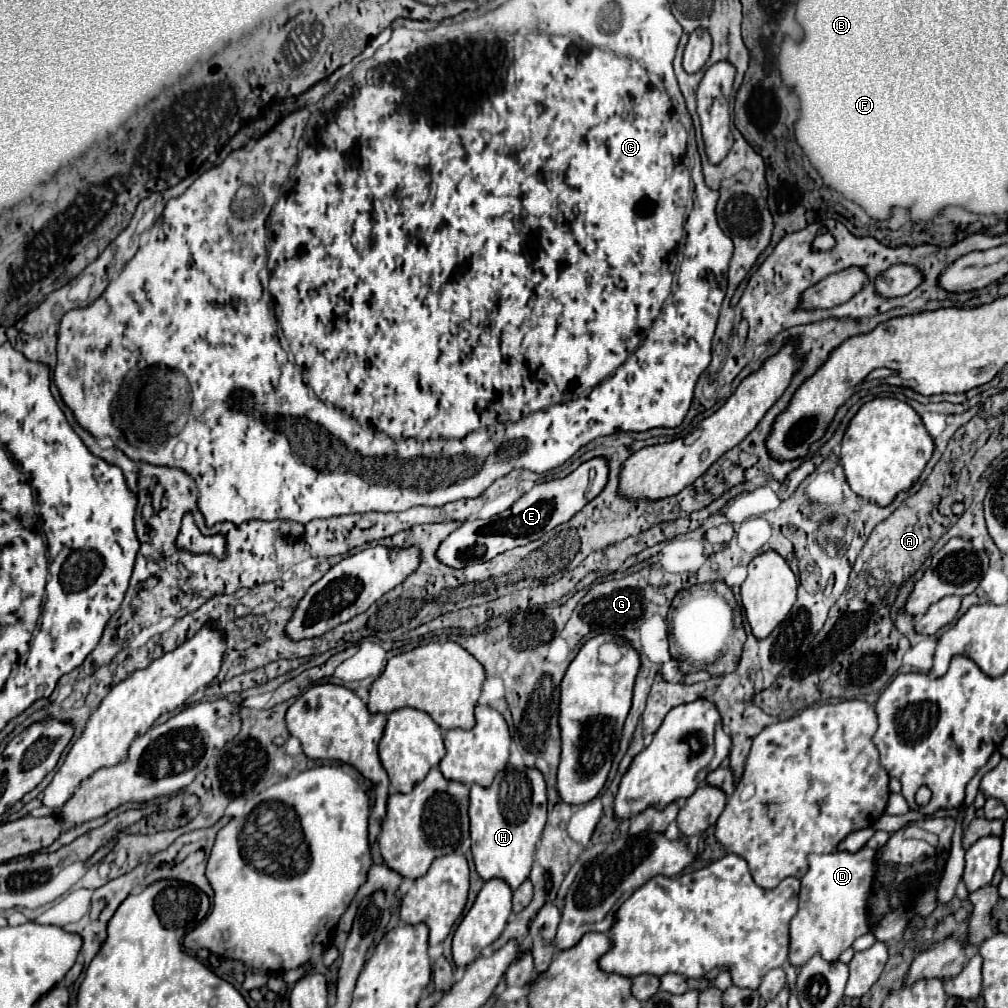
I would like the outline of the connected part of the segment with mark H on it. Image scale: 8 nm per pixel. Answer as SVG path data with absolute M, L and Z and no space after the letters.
M505 769L497 773L489 789L471 787L471 851L483 881L503 879L513 891L529 877L535 843L539 841L547 817L547 787L537 769Z

